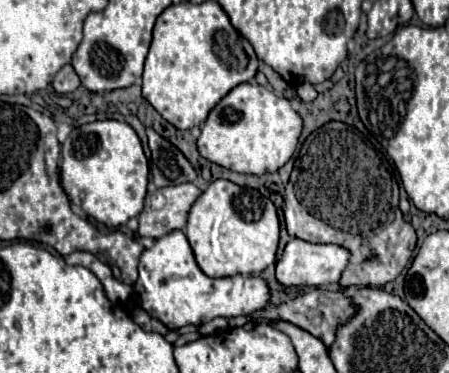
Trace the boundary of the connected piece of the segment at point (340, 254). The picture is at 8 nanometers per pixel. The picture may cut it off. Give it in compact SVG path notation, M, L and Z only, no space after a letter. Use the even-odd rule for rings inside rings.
M292 237L276 263L276 279L284 287L322 287L336 283L348 263L348 251L340 245L314 245Z

